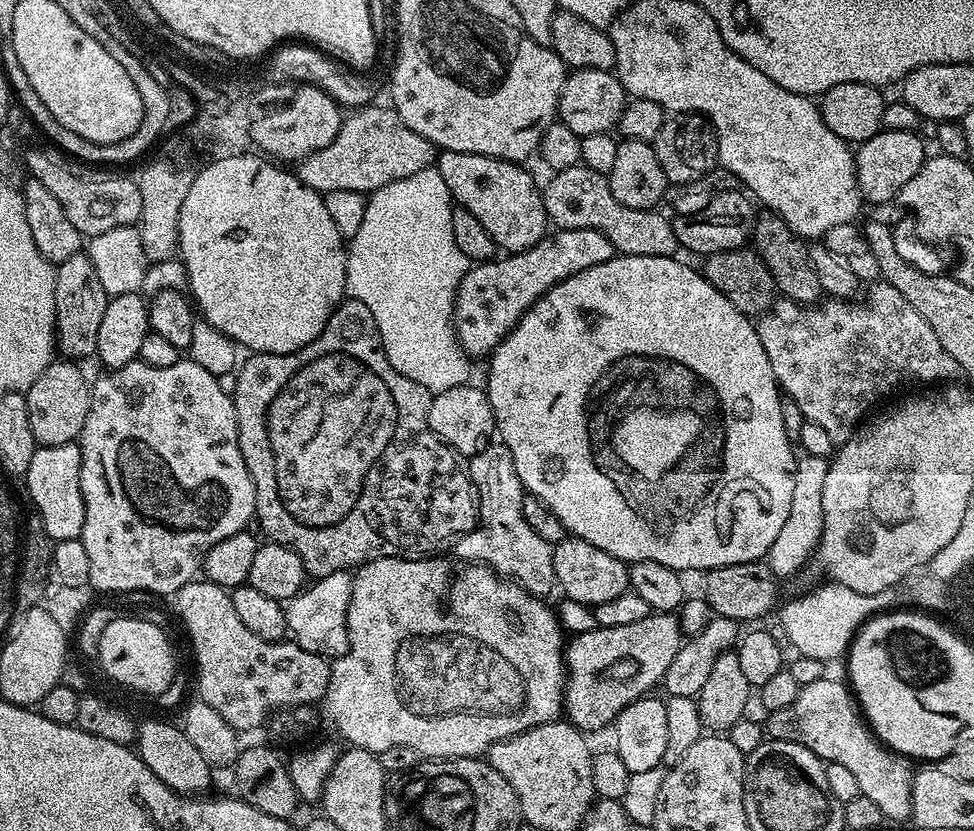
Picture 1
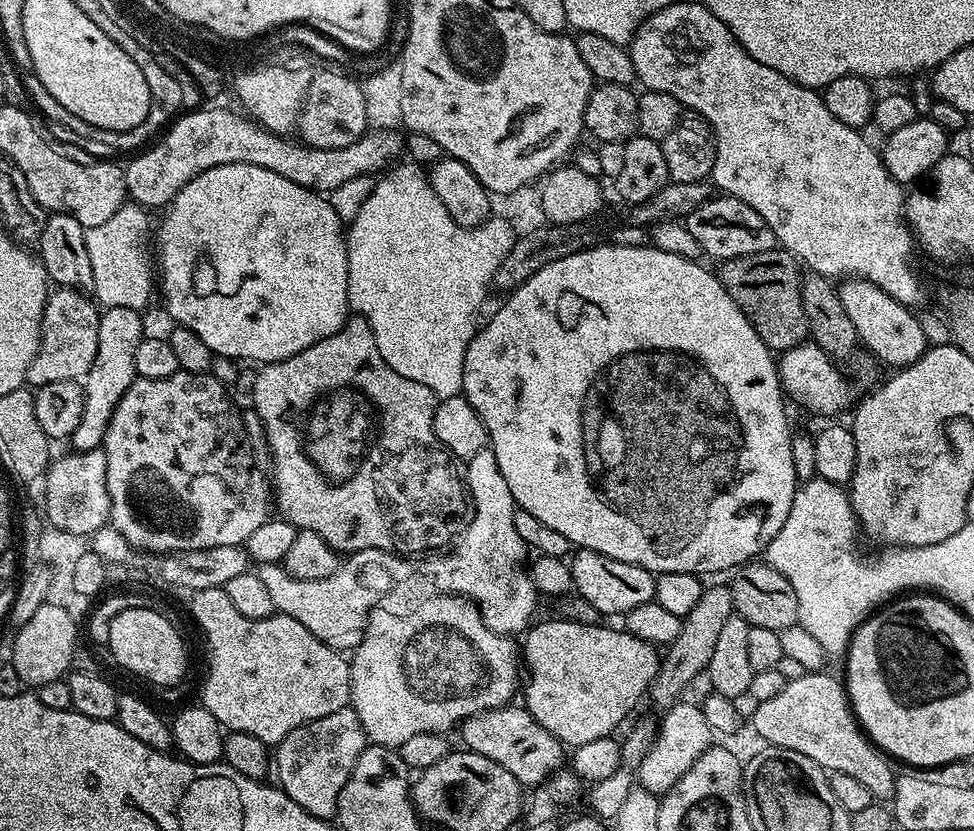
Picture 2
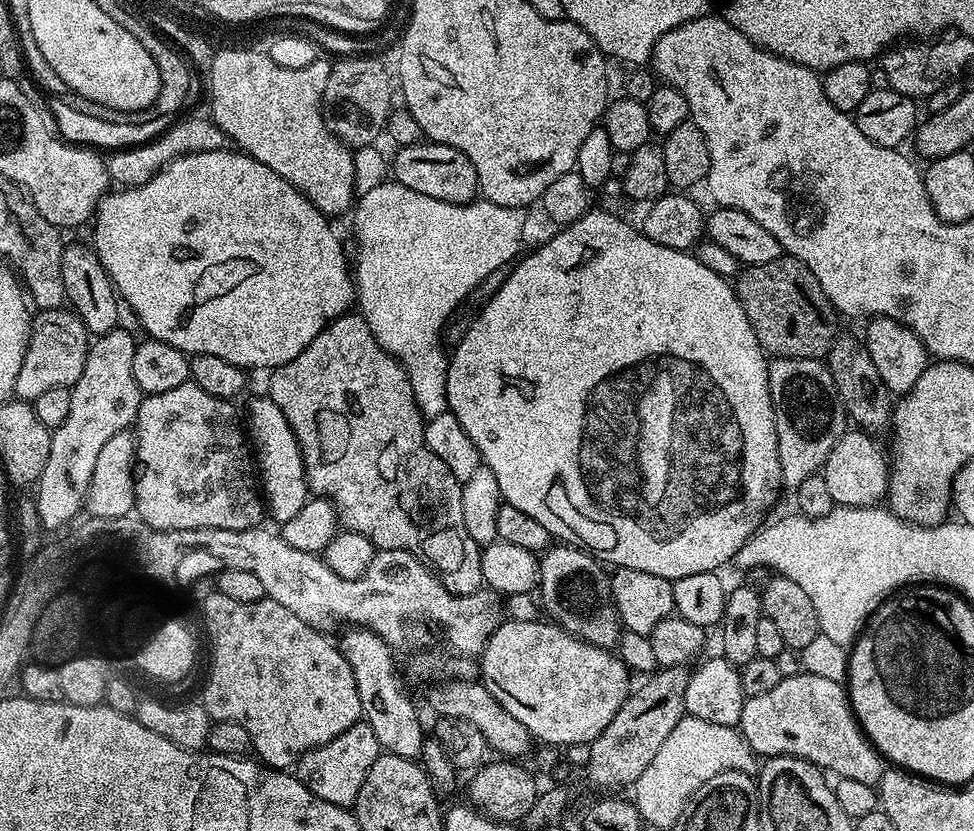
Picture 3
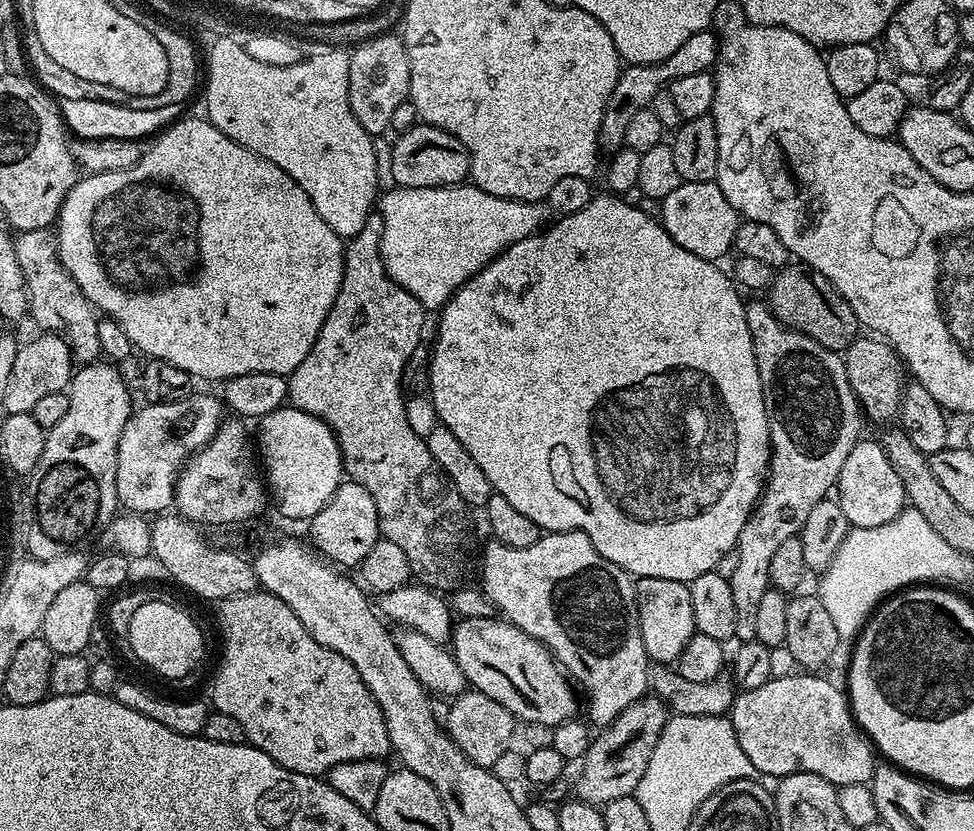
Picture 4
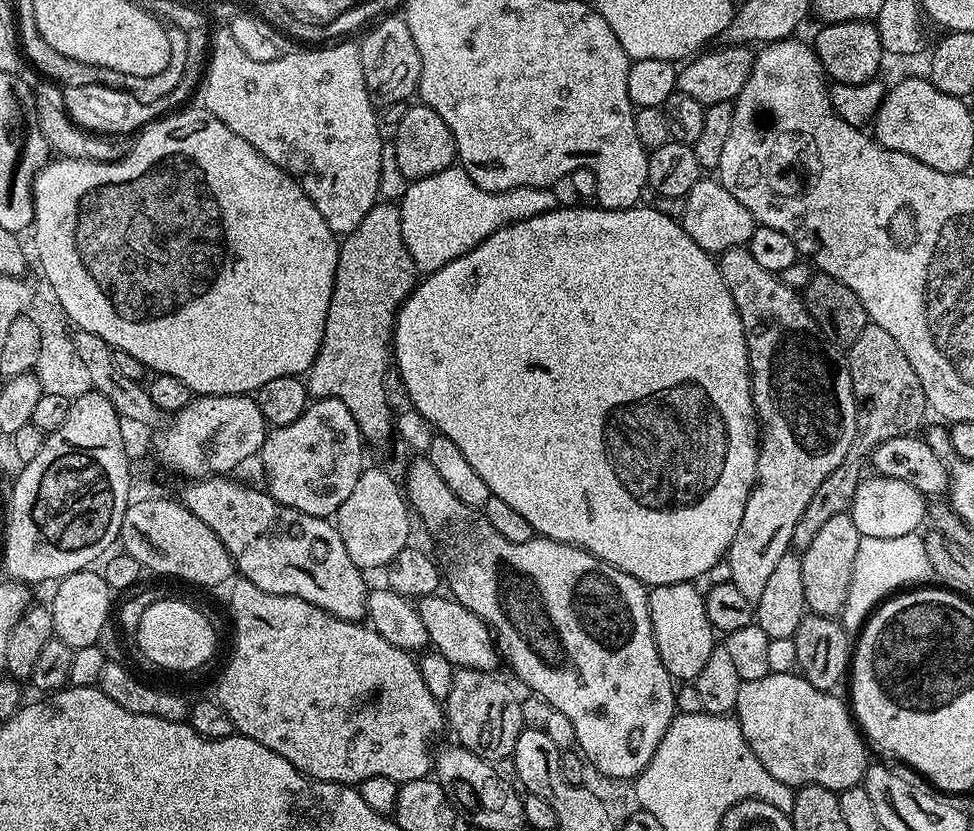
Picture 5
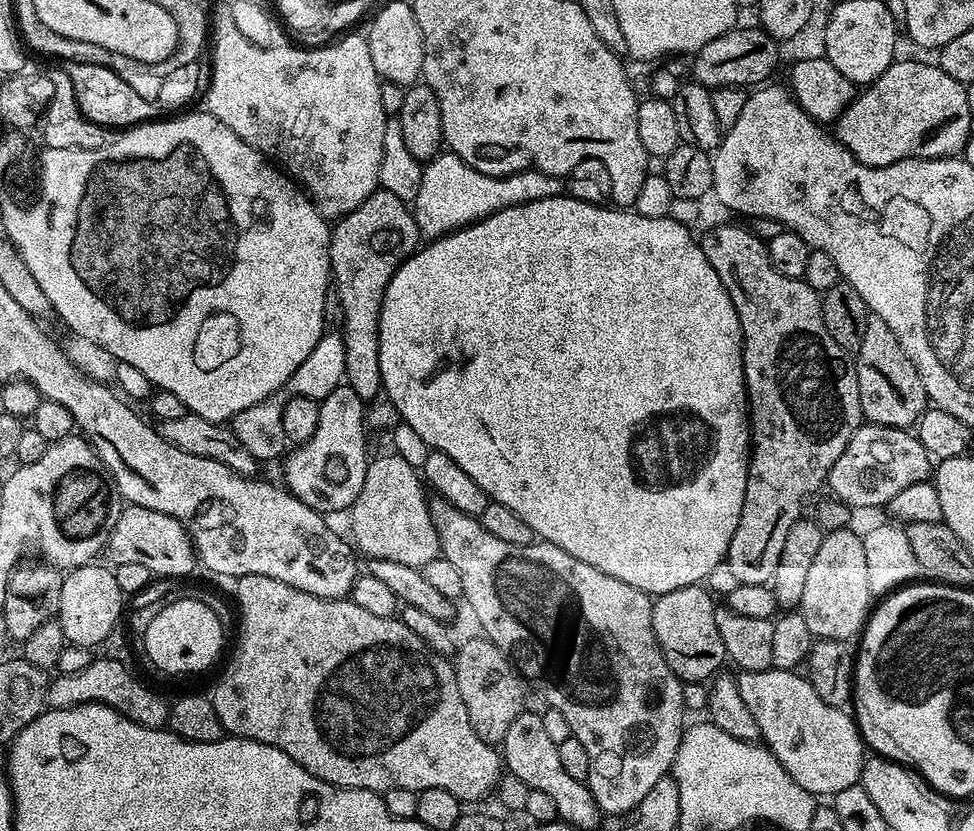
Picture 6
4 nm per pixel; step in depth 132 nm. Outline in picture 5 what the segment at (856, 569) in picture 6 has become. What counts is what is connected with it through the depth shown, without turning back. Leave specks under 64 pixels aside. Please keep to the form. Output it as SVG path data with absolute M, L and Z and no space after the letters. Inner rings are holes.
M848 512L835 514L823 523L809 548L802 552L802 590L806 590L807 611L818 616L839 617L848 603L850 578L854 570L854 554L862 539Z

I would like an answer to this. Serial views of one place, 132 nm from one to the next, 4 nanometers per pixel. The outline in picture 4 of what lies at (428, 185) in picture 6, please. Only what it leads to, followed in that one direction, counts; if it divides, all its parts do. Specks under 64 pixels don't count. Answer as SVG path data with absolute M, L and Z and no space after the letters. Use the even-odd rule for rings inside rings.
M465 182L437 188L392 187L379 197L378 214L382 218L380 253L386 274L398 286L414 294L414 298L418 298L425 309L439 310L470 277L483 270L497 254L514 246L514 242L541 231L549 219L547 216L550 216L550 209L543 200L498 198L494 194L486 194L486 190L471 182Z

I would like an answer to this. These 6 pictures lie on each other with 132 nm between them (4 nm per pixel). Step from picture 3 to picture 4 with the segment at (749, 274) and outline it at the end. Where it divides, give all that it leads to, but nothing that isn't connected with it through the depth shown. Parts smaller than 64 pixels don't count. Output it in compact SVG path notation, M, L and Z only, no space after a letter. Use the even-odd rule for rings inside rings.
M799 262L789 263L777 271L766 300L773 314L787 328L814 338L814 342L826 346L832 352L844 354L862 328L854 310L850 310L850 302L838 294L836 287L825 276Z

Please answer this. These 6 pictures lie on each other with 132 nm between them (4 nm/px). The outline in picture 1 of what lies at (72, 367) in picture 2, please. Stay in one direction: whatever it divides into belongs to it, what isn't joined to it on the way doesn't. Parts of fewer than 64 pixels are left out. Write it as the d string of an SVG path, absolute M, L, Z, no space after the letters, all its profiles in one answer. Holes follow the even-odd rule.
M86 254L66 258L56 268L54 282L54 306L56 307L56 346L61 357L72 362L84 362L87 356L96 356L98 326L102 326L102 314L106 314L109 294L103 289L102 281L94 263Z

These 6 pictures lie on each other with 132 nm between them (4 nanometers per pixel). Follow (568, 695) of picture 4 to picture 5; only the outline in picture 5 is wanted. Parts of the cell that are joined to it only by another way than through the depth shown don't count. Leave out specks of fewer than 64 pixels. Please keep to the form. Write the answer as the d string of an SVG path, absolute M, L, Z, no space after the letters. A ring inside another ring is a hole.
M433 594L419 597L416 609L426 625L428 643L441 652L456 668L473 668L483 672L493 671L497 666L498 649L491 628L478 614L466 610L466 606L453 600L451 595Z

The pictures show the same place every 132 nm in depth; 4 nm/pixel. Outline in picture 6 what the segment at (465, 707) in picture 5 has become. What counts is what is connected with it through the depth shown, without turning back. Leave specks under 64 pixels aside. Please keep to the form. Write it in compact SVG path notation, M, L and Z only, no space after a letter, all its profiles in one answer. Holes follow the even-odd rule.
M476 634L473 640L468 640L465 644L463 641L457 647L454 667L458 690L462 690L462 698L472 716L472 725L476 727L476 732L488 744L499 745L506 738L506 730L510 730L510 722L514 722L514 718L518 718L518 714L525 711L525 681L510 657L493 640L480 634Z

